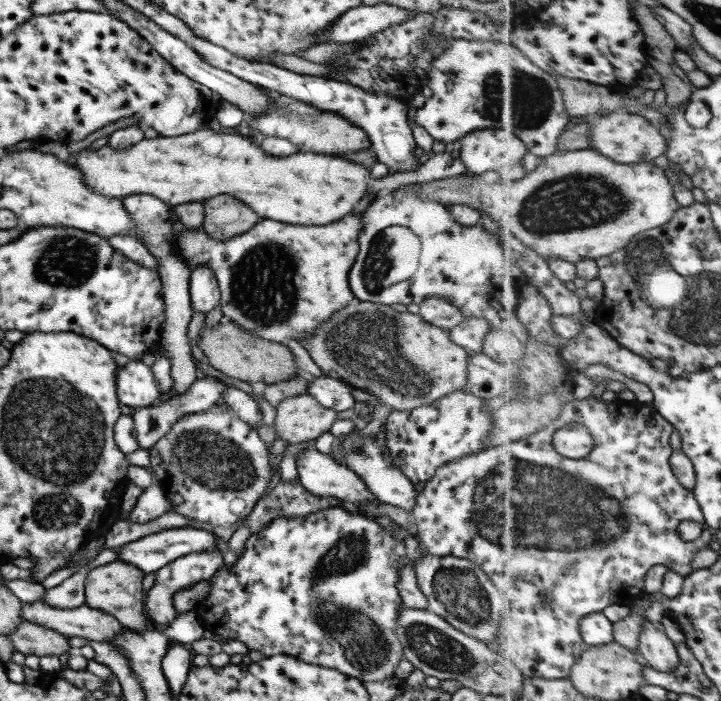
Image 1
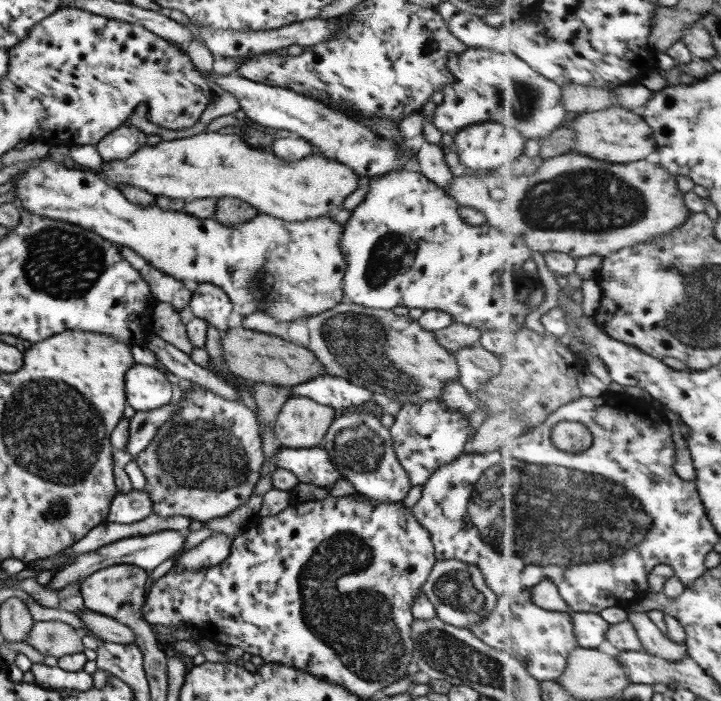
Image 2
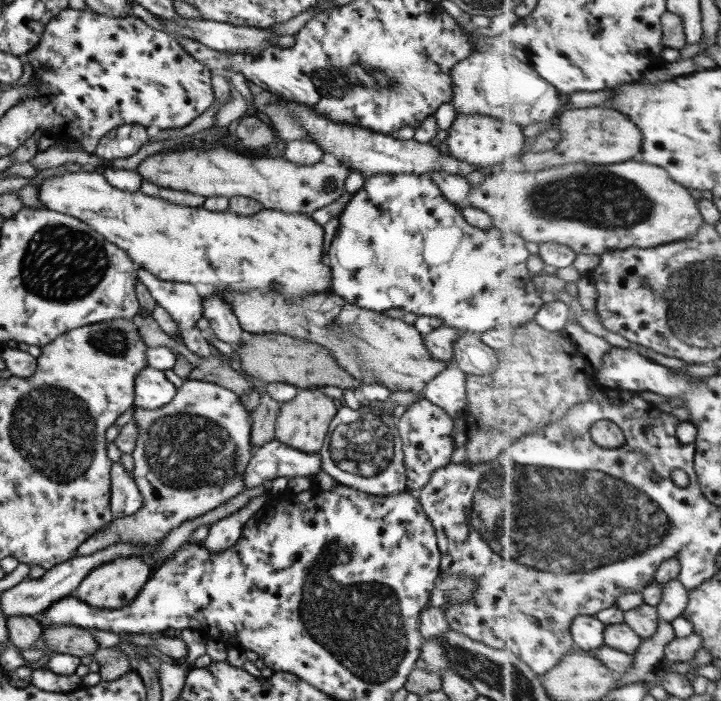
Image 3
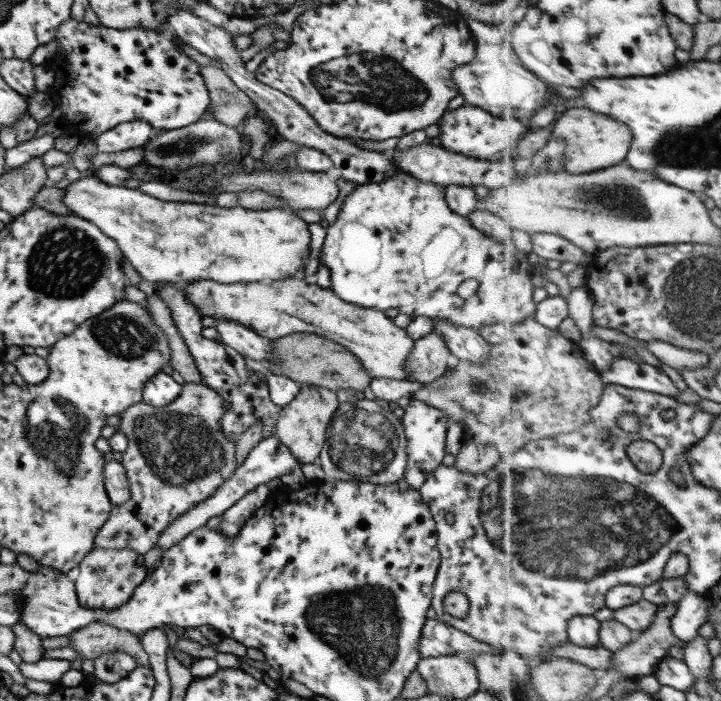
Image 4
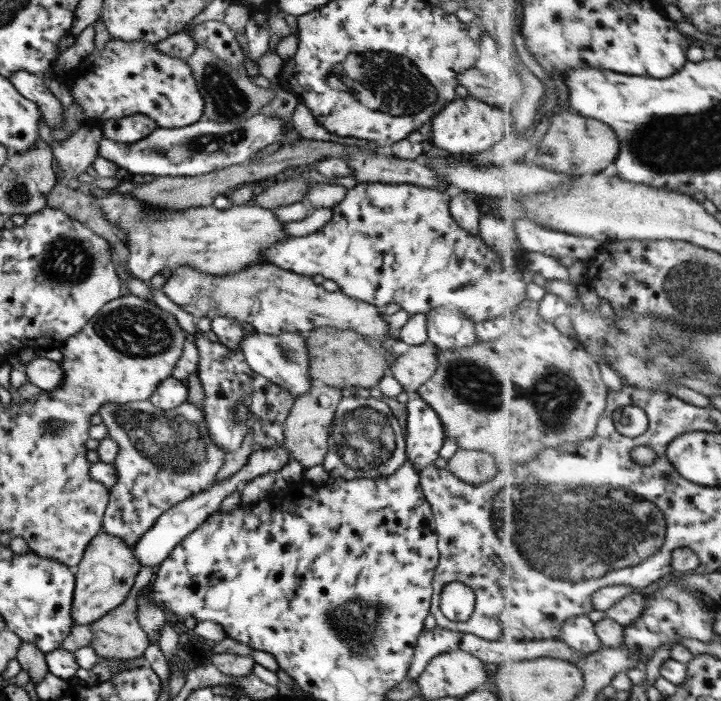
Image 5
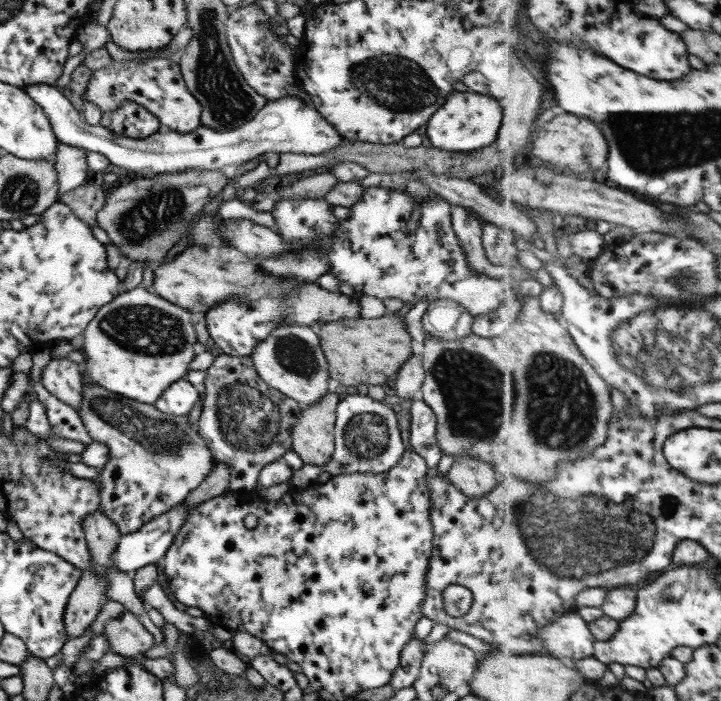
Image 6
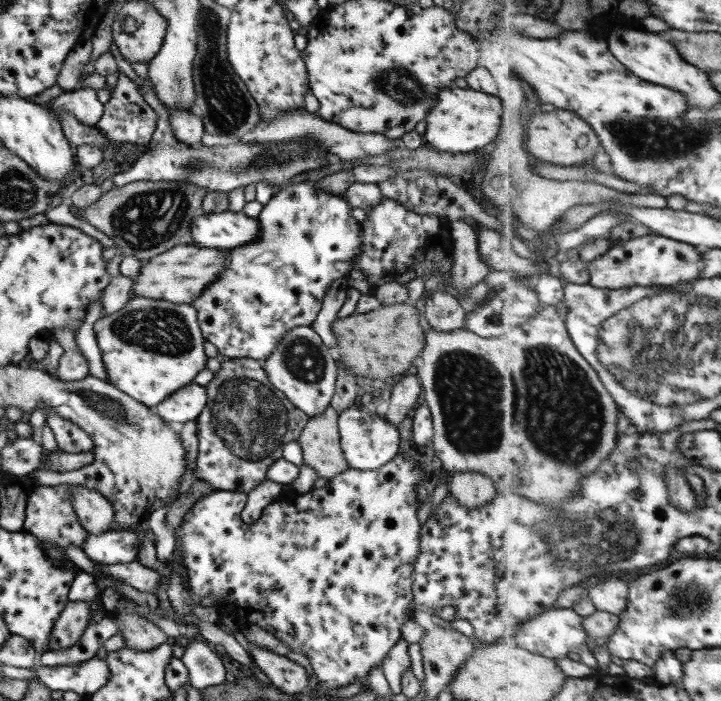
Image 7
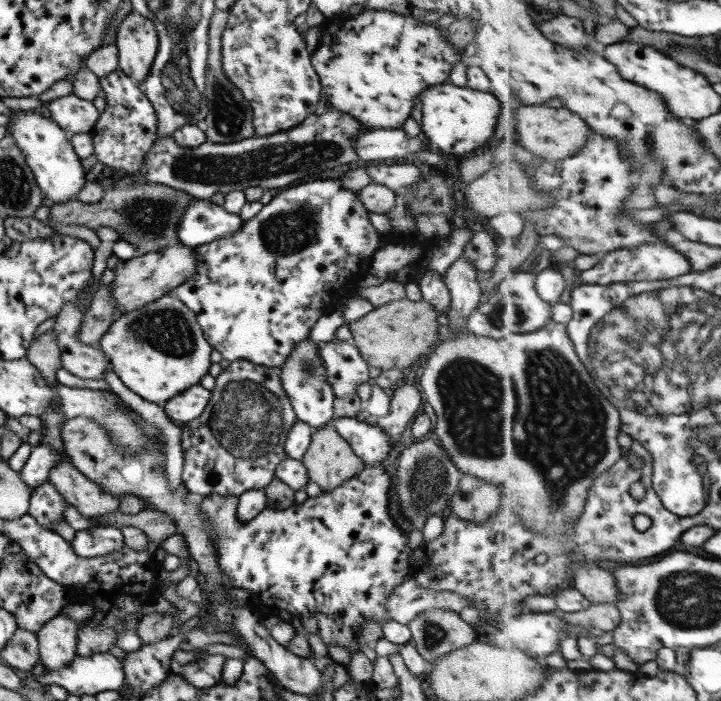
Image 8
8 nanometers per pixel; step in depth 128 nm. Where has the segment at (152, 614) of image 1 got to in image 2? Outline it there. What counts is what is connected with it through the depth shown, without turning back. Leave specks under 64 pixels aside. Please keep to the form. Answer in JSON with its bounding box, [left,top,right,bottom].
[174,533,232,569]

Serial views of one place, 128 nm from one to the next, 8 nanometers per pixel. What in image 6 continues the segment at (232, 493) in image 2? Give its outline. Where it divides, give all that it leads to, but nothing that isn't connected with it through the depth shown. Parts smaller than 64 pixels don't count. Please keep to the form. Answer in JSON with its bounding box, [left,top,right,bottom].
[77,382,216,536]

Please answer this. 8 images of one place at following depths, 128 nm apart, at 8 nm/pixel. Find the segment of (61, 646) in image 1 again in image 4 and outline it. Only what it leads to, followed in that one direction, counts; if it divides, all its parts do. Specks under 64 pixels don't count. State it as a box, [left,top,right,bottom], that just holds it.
[69,621,149,666]

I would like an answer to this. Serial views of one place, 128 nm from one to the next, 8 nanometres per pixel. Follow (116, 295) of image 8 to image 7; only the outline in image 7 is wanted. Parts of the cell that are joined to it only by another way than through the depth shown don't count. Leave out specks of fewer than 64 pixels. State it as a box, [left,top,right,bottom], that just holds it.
[131,241,228,305]

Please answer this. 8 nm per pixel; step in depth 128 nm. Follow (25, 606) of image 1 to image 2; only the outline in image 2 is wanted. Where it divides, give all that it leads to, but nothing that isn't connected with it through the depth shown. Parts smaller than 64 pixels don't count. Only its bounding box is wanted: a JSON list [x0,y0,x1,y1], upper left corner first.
[79,609,136,644]

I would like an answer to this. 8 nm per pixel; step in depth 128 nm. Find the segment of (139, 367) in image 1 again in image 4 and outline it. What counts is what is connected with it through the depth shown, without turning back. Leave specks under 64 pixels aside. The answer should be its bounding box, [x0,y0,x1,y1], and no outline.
[142,371,182,407]

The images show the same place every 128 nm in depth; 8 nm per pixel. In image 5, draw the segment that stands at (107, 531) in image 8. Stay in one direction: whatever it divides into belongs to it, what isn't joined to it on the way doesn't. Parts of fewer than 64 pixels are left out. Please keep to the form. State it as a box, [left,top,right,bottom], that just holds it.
[132,446,290,566]

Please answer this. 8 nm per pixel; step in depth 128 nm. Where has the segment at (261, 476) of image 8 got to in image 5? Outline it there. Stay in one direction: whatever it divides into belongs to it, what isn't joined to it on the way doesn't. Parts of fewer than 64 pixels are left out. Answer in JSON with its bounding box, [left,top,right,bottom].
[194,326,295,453]

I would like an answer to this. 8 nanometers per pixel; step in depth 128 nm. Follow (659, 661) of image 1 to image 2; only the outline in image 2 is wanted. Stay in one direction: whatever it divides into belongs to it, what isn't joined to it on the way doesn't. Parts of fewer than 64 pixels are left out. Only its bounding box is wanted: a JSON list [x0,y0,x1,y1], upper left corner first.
[630,611,691,662]

